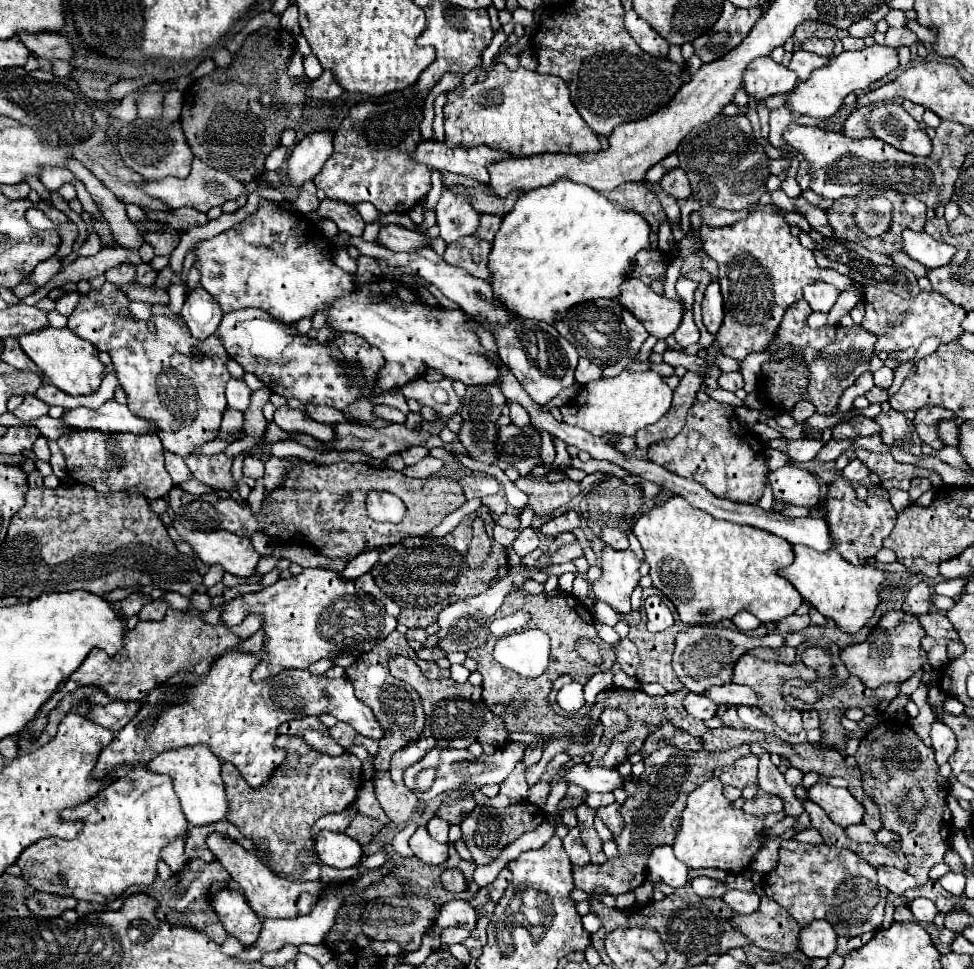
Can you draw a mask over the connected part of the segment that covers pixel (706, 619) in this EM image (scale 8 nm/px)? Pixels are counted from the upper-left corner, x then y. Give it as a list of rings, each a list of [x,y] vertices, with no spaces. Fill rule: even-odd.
[[[672,497],[664,505],[654,505],[650,513],[642,515],[636,521],[634,535],[638,537],[644,549],[644,559],[650,565],[652,585],[674,603],[682,623],[688,625],[718,623],[722,619],[732,619],[738,611],[750,611],[762,623],[770,623],[792,615],[802,605],[800,593],[776,573],[778,567],[790,565],[794,559],[792,545],[786,539],[780,539],[778,535],[758,531],[756,527],[714,519],[712,515],[694,509],[692,505],[686,503],[686,499],[680,497]]]

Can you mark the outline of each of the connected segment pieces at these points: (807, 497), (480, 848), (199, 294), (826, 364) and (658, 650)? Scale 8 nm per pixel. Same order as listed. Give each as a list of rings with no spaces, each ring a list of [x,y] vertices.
[[[788,463],[768,475],[774,499],[780,499],[788,505],[814,507],[820,497],[818,481],[810,471],[798,463]]]
[[[522,801],[516,805],[508,805],[502,809],[496,807],[474,807],[474,811],[470,815],[466,815],[466,819],[462,821],[462,841],[466,843],[472,859],[476,865],[490,865],[494,859],[498,859],[498,855],[510,845],[514,843],[522,833],[536,829],[542,823],[544,815],[540,809],[536,809],[536,805]]]
[[[200,285],[186,297],[180,315],[184,317],[192,337],[198,341],[210,337],[222,319],[220,305],[216,305],[216,299],[208,295],[208,291],[204,291]]]
[[[838,325],[836,343],[832,343],[832,347],[824,347],[824,355],[818,355],[808,365],[808,387],[802,399],[810,401],[816,407],[816,413],[820,415],[830,415],[838,411],[842,393],[848,387],[852,387],[862,373],[870,371],[870,359],[874,355],[874,345],[876,345],[876,335],[868,333],[860,325],[852,325],[852,327]]]
[[[641,610],[640,625],[630,627],[628,639],[638,647],[640,655],[640,671],[636,671],[636,679],[640,683],[660,683],[674,693],[682,689],[682,683],[672,671],[672,651],[674,651],[674,637],[678,629],[666,629],[662,633],[650,633],[647,629],[646,612]]]

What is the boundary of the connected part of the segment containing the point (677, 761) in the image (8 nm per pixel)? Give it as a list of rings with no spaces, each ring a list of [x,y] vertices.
[[[748,745],[732,747],[724,751],[724,759],[718,753],[692,751],[688,755],[680,755],[674,747],[664,747],[654,751],[644,759],[646,771],[638,781],[638,791],[634,797],[628,797],[622,805],[624,831],[618,835],[618,857],[608,859],[604,865],[586,865],[574,867],[574,883],[582,891],[592,891],[594,887],[608,887],[610,895],[622,895],[640,887],[646,881],[646,861],[652,853],[652,847],[674,843],[674,837],[680,829],[682,811],[686,805],[686,797],[690,791],[700,787],[714,775],[716,767],[724,767],[726,759],[736,761],[750,753]]]

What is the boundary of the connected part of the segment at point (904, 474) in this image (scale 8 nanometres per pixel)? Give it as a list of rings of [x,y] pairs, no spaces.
[[[856,451],[856,457],[882,481],[884,479],[914,479],[914,477],[930,477],[932,487],[936,489],[942,483],[942,477],[936,471],[920,469],[916,465],[902,465],[894,461],[890,453],[870,453],[870,451]]]

